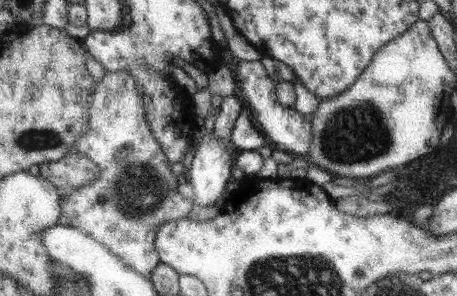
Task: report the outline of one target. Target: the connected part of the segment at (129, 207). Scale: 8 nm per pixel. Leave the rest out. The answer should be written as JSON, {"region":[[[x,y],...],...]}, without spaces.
{"region":[[[115,71],[96,78],[93,99],[89,100],[89,127],[73,145],[72,153],[89,157],[101,169],[99,178],[84,187],[75,189],[68,197],[61,198],[61,210],[70,219],[70,226],[81,229],[96,241],[102,242],[112,253],[122,258],[135,272],[149,279],[161,263],[155,245],[157,229],[174,219],[186,218],[192,211],[193,201],[187,200],[176,189],[176,181],[166,165],[164,149],[150,128],[142,104],[140,84],[129,71]]]}

